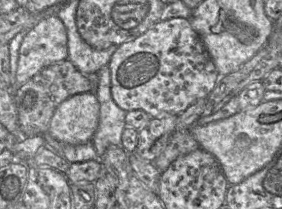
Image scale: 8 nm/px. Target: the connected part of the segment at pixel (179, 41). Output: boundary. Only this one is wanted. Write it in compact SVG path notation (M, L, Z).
M186 18L157 22L135 40L121 44L108 65L115 103L126 112L143 110L151 118L181 114L199 99L207 98L221 77Z

